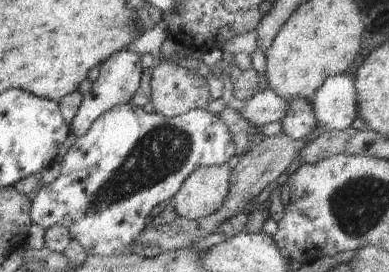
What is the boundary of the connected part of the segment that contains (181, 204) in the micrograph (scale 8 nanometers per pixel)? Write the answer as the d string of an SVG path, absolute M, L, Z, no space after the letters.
M228 164L197 168L173 196L171 207L188 220L214 214L229 194L231 171Z

